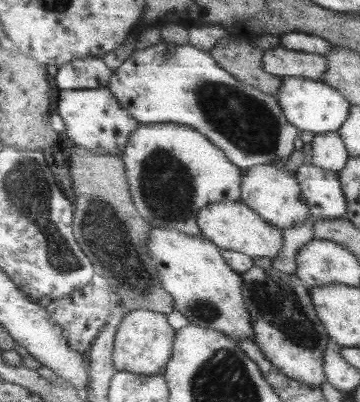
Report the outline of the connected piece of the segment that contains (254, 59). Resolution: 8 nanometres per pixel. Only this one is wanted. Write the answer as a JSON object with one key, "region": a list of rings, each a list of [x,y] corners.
{"region":[[[230,38],[222,39],[219,44],[213,48],[209,53],[215,57],[219,66],[225,70],[230,71],[235,78],[238,78],[242,83],[257,87],[264,93],[276,97],[278,90],[282,88],[282,77],[269,74],[263,64],[263,56],[265,52],[259,50],[257,47],[251,46],[249,41],[241,41],[241,43],[231,42]]]}

